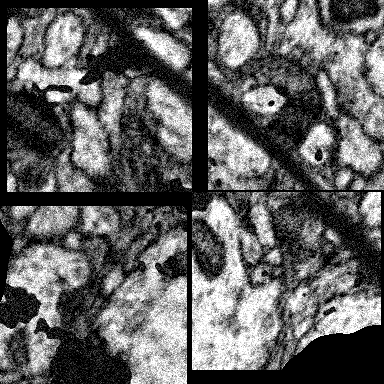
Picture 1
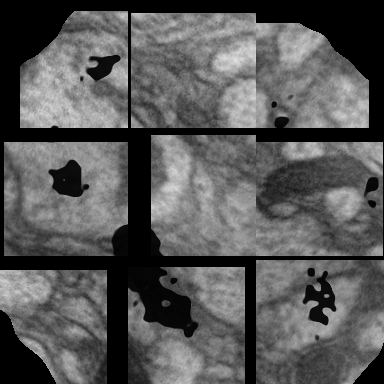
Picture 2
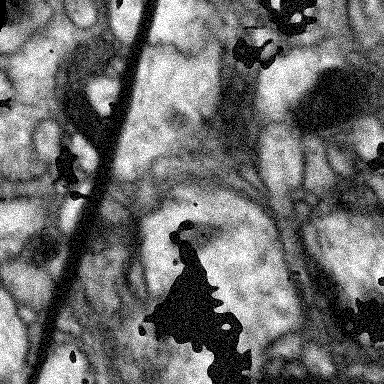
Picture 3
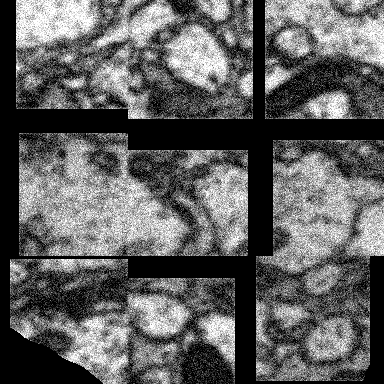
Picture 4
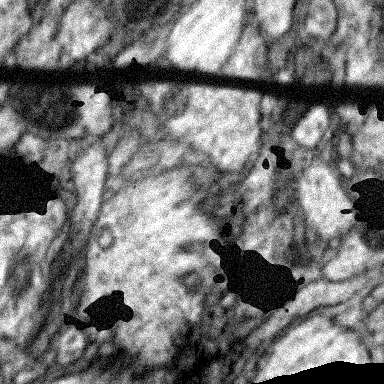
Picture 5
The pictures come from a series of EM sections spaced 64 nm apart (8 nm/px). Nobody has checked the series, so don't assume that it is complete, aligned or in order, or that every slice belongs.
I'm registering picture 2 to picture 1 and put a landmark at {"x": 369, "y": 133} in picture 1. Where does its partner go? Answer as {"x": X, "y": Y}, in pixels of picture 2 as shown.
{"x": 329, "y": 113}

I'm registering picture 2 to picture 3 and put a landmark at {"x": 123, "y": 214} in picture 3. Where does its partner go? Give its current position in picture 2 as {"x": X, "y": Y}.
{"x": 208, "y": 154}

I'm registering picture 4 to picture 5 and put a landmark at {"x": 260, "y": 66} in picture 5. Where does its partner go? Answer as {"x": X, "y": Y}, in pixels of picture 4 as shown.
{"x": 364, "y": 172}

